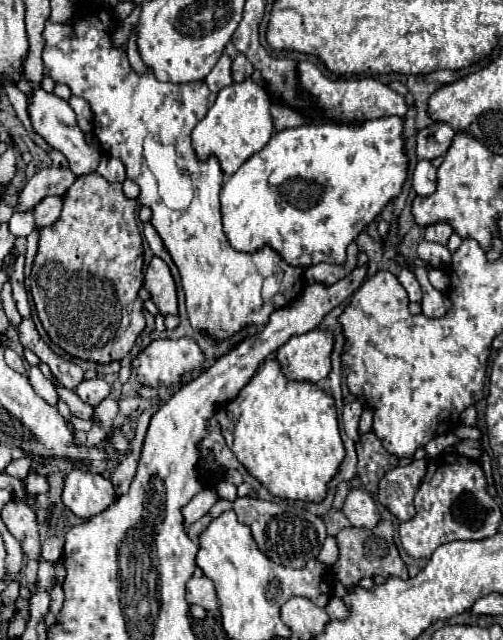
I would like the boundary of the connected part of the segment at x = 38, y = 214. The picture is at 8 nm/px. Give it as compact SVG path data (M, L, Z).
M45 197L35 209L33 209L33 217L35 217L35 229L43 229L53 225L61 215L61 197Z

